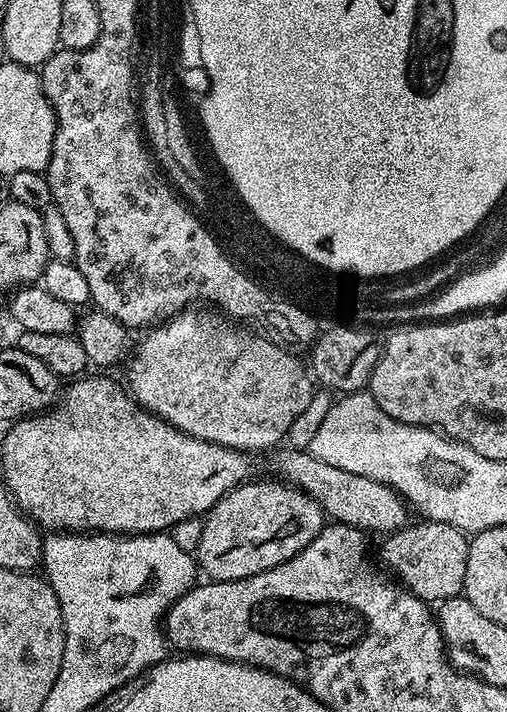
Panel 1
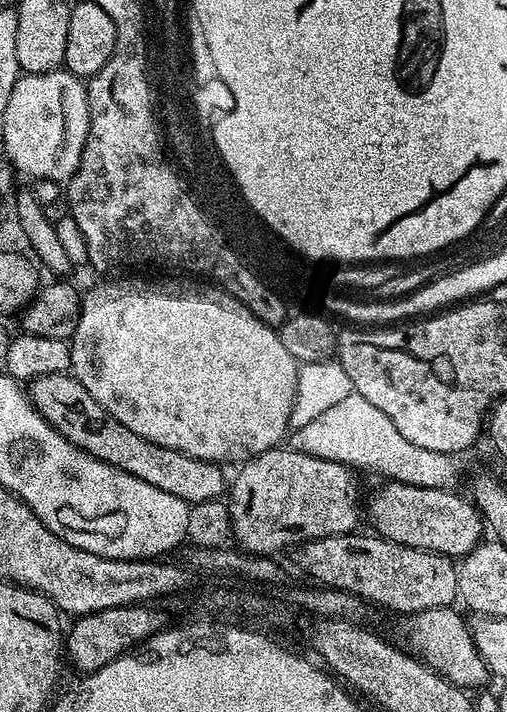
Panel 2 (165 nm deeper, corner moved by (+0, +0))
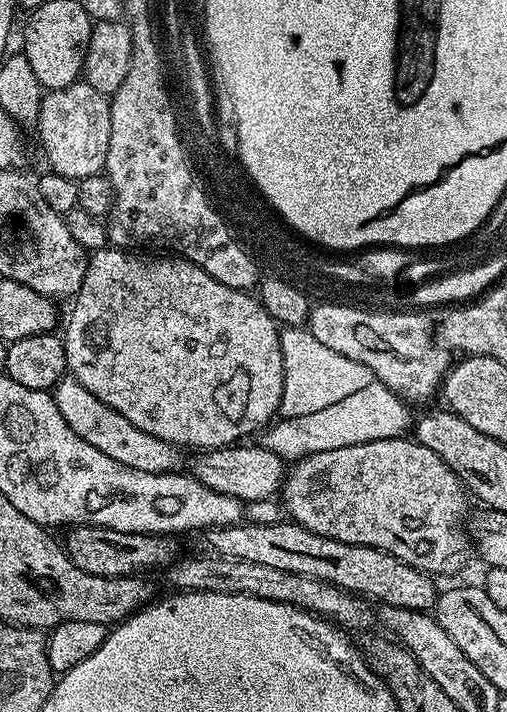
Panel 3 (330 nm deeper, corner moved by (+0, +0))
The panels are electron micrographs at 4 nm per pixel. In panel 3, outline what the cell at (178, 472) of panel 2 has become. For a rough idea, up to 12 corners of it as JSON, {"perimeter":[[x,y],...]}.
{"perimeter":[[256,442],[200,450],[187,471],[241,502],[275,497],[285,461]]}

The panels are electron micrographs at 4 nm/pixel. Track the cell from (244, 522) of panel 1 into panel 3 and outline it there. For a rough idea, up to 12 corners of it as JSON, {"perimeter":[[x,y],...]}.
{"perimeter":[[415,438],[295,461],[287,515],[429,574],[467,562],[470,496]]}

